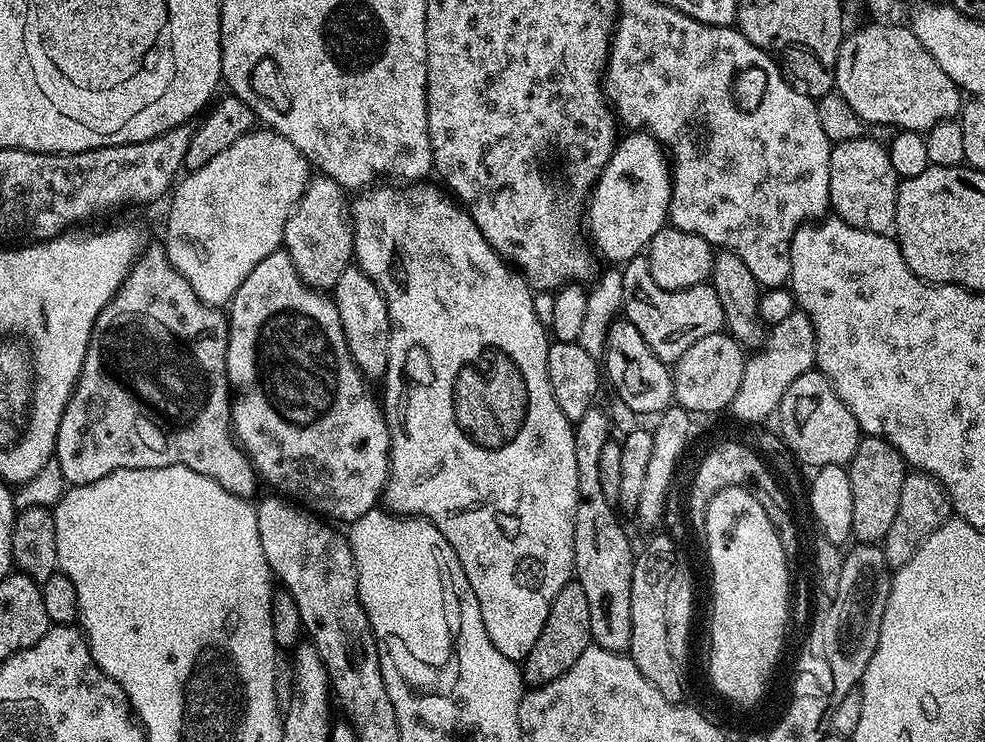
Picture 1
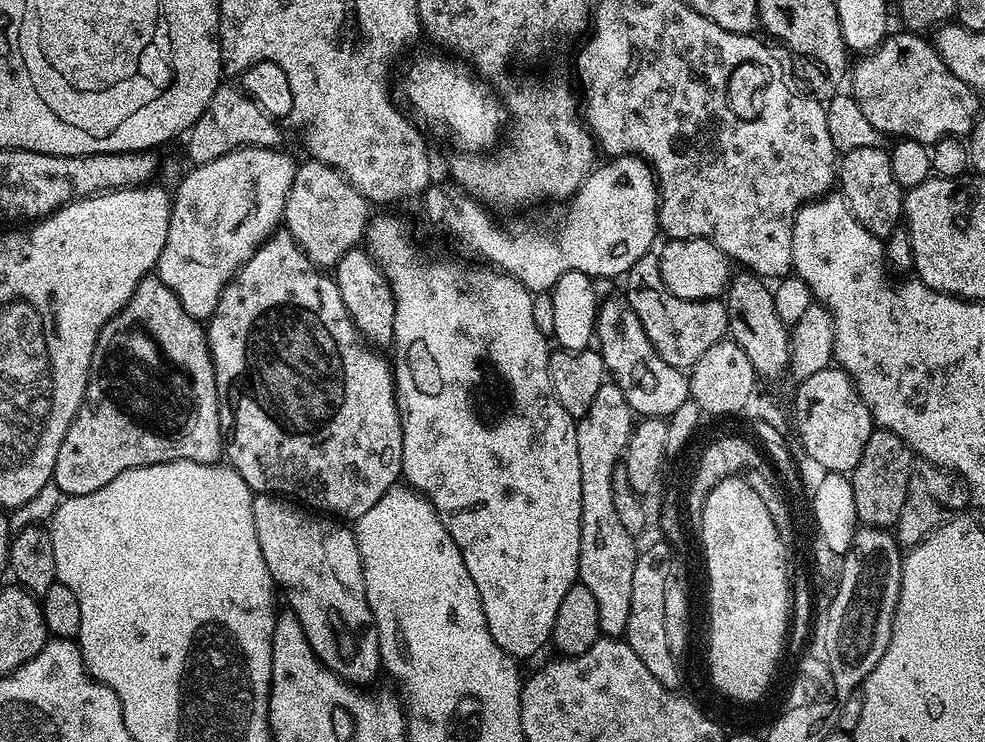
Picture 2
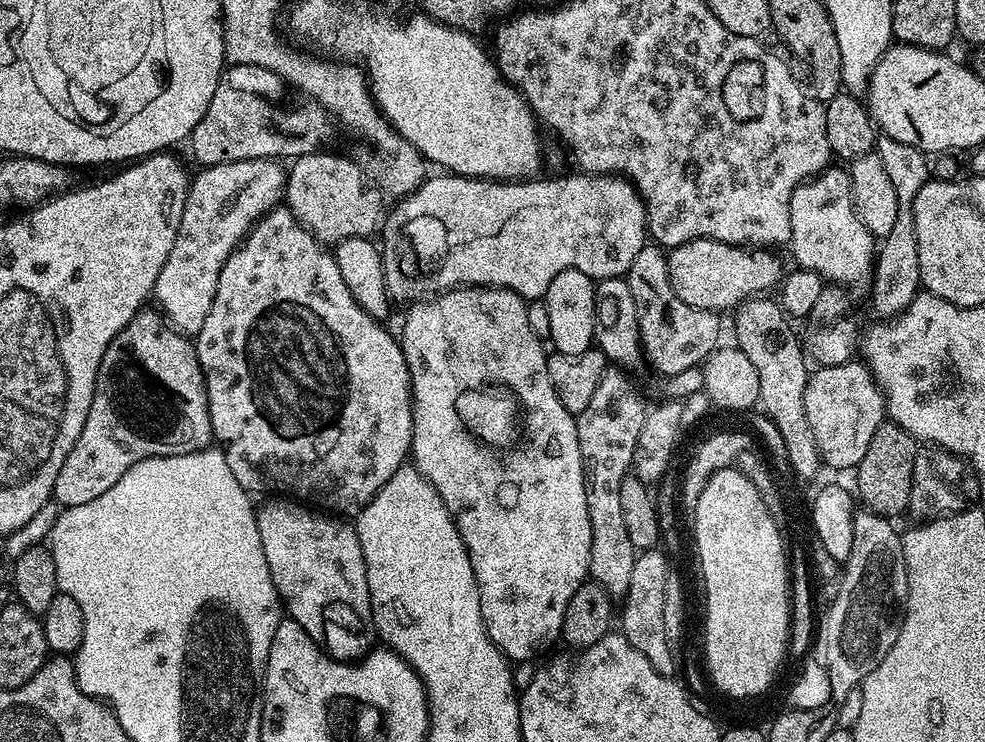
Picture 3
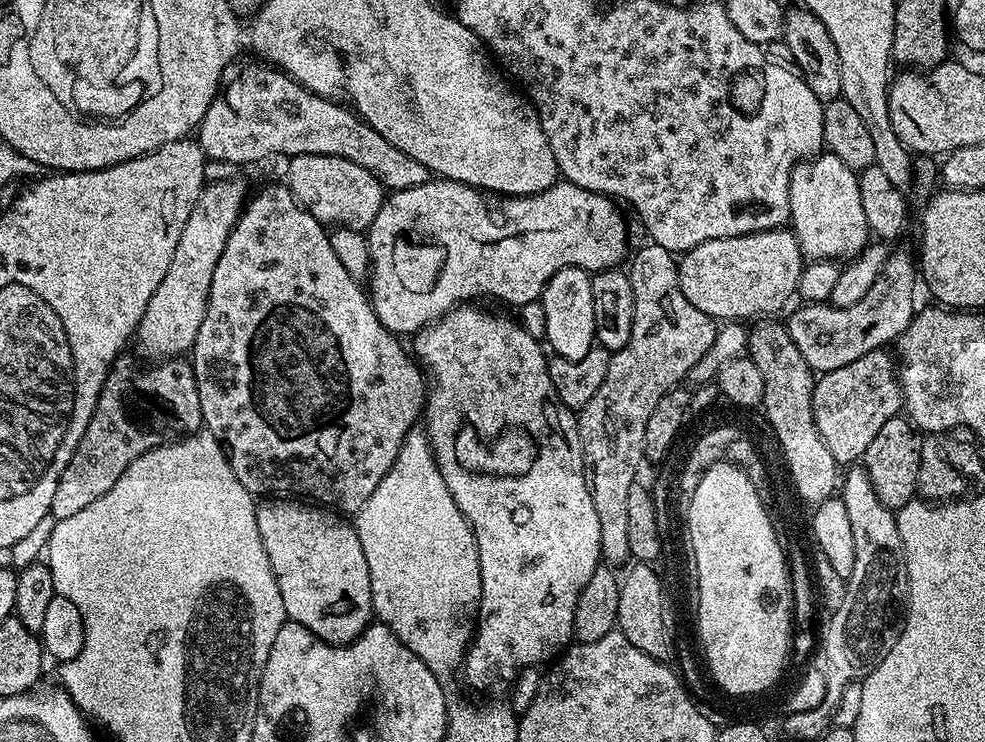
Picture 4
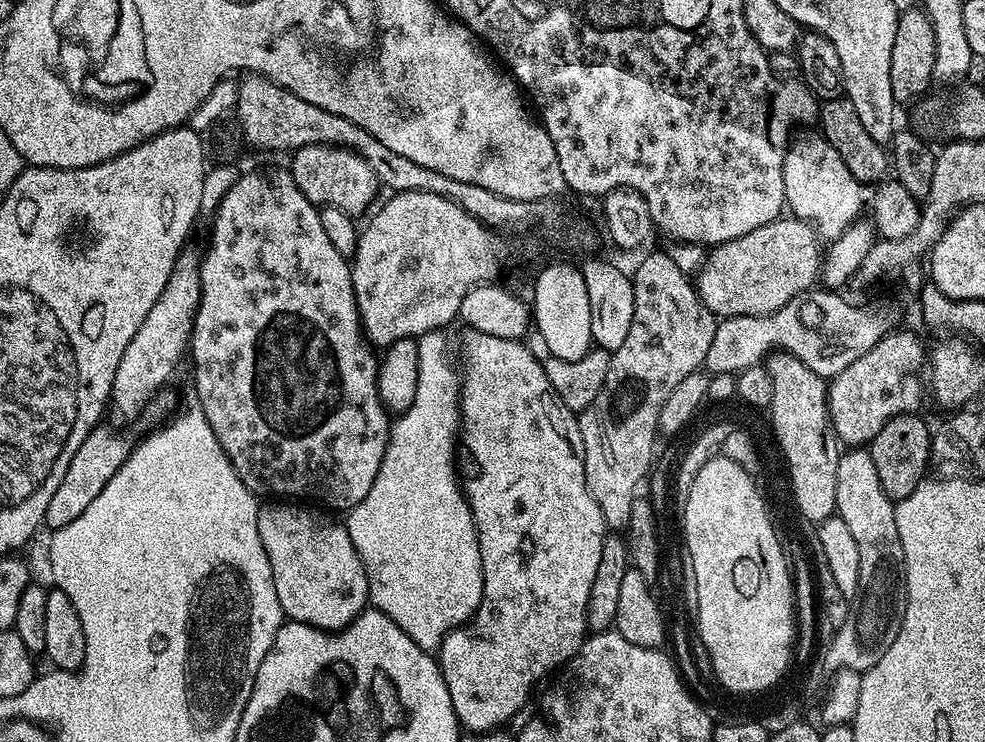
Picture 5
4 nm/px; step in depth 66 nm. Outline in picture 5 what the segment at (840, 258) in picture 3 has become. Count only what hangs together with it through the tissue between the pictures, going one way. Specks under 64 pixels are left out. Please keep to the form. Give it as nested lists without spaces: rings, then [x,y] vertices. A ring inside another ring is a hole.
[[[815,135],[793,139],[784,153],[784,202],[795,219],[812,225],[821,241],[831,242],[838,239],[853,222],[861,219],[863,212],[860,211],[866,208],[866,192],[854,174],[846,170],[846,162],[842,162],[838,150],[834,150],[823,135]]]

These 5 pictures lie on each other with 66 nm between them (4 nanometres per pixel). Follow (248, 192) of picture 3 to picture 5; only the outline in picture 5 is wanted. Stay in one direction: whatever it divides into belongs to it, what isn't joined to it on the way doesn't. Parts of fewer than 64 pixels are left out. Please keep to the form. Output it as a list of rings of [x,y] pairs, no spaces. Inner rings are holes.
[[[181,254],[176,260],[174,270],[166,282],[166,290],[150,306],[150,314],[146,314],[146,322],[138,326],[138,334],[130,338],[130,346],[122,354],[122,362],[118,362],[118,370],[114,374],[111,407],[124,420],[132,420],[136,414],[147,409],[152,397],[165,387],[164,384],[172,376],[176,363],[185,359],[186,349],[190,344],[192,323],[196,317],[196,308],[200,304],[200,265],[197,257]]]

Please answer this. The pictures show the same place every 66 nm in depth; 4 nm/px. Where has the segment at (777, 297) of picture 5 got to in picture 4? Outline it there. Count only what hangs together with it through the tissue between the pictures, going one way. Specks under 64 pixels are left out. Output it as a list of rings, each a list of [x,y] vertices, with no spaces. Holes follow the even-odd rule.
[[[781,226],[765,232],[714,238],[696,244],[689,252],[679,257],[676,273],[678,286],[682,294],[686,294],[686,302],[690,302],[690,306],[702,310],[702,314],[712,317],[716,322],[748,322],[753,318],[763,317],[760,316],[763,312],[778,311],[791,296],[794,296],[805,263],[806,257],[800,250],[796,235],[787,227]]]

